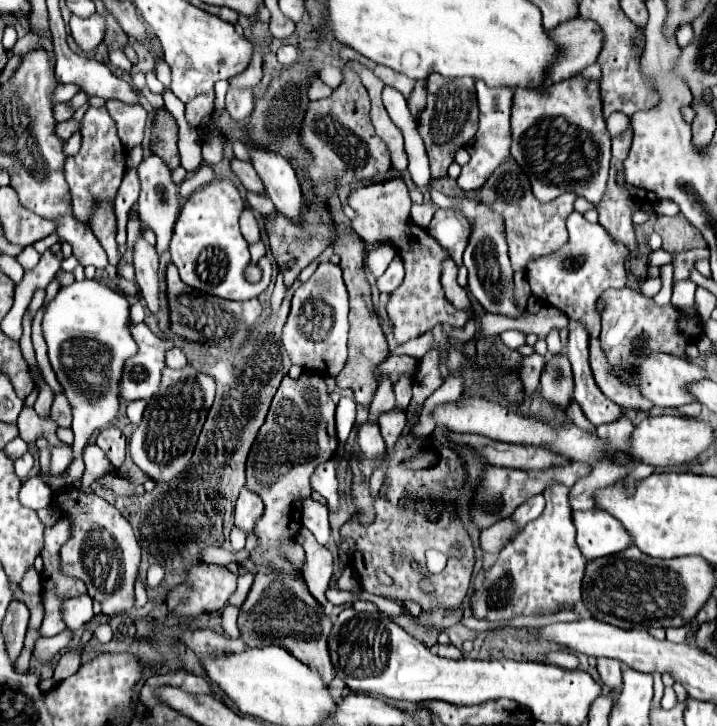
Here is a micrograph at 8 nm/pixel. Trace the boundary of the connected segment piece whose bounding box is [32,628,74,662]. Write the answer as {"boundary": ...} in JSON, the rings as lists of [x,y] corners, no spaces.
{"boundary":[[[64,630],[52,638],[38,638],[34,642],[34,650],[32,650],[32,656],[40,662],[50,662],[54,658],[54,654],[58,654],[60,650],[64,650],[70,642],[72,642],[72,636],[74,632],[72,630]]]}

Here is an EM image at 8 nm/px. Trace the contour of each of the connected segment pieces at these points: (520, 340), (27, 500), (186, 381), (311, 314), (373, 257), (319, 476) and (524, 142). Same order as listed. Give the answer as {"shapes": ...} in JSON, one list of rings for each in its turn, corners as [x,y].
{"shapes":[[[[508,330],[508,332],[502,332],[500,334],[500,340],[508,346],[508,348],[518,348],[524,344],[524,334],[518,332],[518,330]]],[[[30,476],[22,482],[22,488],[18,492],[18,500],[20,500],[20,504],[24,504],[26,508],[32,508],[32,510],[48,508],[50,500],[52,500],[52,490],[40,478]]],[[[190,364],[184,370],[164,370],[164,380],[160,386],[160,396],[148,400],[142,422],[130,438],[128,452],[140,470],[150,474],[156,482],[168,482],[178,472],[186,470],[196,440],[204,426],[206,414],[214,402],[216,384],[212,376],[206,376],[192,368]]],[[[322,262],[316,272],[304,282],[292,298],[288,320],[282,328],[282,346],[292,364],[320,376],[336,376],[346,362],[346,336],[348,336],[348,292],[344,288],[340,266]]],[[[378,246],[378,248],[374,248],[372,252],[368,252],[368,256],[366,256],[366,260],[364,260],[364,268],[368,268],[368,270],[378,278],[380,274],[384,274],[394,256],[396,256],[396,250],[394,250],[394,248]]],[[[328,460],[320,464],[312,474],[312,488],[320,492],[330,508],[338,506],[338,480],[336,480],[336,468],[338,464],[334,460]]],[[[584,76],[552,84],[544,90],[516,88],[512,104],[512,158],[530,180],[538,202],[572,192],[598,204],[608,180],[610,132],[602,116],[600,84]]]]}

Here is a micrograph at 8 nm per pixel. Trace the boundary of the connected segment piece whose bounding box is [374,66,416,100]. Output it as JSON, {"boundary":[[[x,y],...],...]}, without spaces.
{"boundary":[[[376,66],[376,68],[374,68],[374,74],[376,74],[384,84],[394,86],[396,90],[400,90],[406,100],[410,98],[412,90],[414,90],[414,86],[416,86],[416,80],[412,80],[412,78],[400,74],[400,72],[392,72],[390,68],[384,68],[384,66]]]}

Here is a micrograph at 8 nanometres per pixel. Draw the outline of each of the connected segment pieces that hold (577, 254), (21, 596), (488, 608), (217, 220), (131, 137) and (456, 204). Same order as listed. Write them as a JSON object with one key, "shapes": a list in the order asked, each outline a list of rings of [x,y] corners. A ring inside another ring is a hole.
{"shapes":[[[[578,212],[568,216],[566,227],[569,235],[567,244],[548,256],[530,260],[526,266],[526,280],[538,300],[562,310],[570,318],[582,320],[590,332],[590,338],[598,338],[600,316],[594,312],[594,304],[604,290],[624,288],[628,284],[624,262],[630,250],[614,240],[604,226],[598,222],[588,222]]],[[[18,590],[14,594],[14,598],[28,604],[28,610],[30,610],[30,624],[28,626],[38,628],[40,622],[42,622],[42,598],[40,596],[30,596],[30,594],[22,592],[22,590]]],[[[560,484],[548,488],[544,492],[546,508],[542,516],[528,522],[524,530],[500,552],[496,564],[484,570],[484,582],[472,594],[472,614],[476,618],[510,620],[520,614],[536,616],[540,610],[552,614],[562,604],[574,606],[580,600],[588,560],[576,544],[568,492],[570,490]]],[[[228,178],[212,180],[210,184],[206,184],[202,190],[196,190],[186,200],[174,226],[170,256],[180,272],[180,278],[188,286],[200,288],[208,294],[226,300],[240,300],[240,302],[256,298],[268,288],[272,274],[272,266],[268,258],[260,258],[260,270],[262,270],[260,282],[252,284],[244,276],[244,270],[250,264],[248,242],[244,240],[238,228],[238,218],[244,208],[246,208],[246,200],[242,198],[234,182]]],[[[106,100],[106,110],[116,122],[118,136],[126,150],[142,144],[144,126],[146,126],[146,110],[138,104],[126,104],[120,100]]],[[[432,190],[432,202],[444,210],[458,210],[472,224],[472,234],[468,246],[464,250],[464,266],[468,268],[468,290],[482,304],[484,310],[492,314],[504,314],[518,318],[520,312],[514,300],[514,284],[512,284],[512,268],[508,260],[508,244],[504,236],[504,218],[494,214],[488,206],[478,202],[476,198],[452,198],[442,192]]]]}

